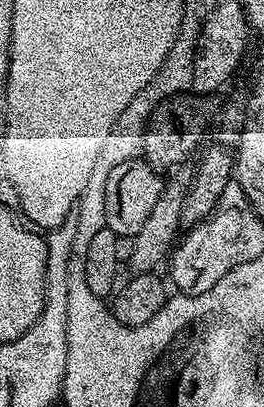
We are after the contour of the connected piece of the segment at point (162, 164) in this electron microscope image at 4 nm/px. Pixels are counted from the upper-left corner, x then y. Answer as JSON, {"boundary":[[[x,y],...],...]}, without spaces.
{"boundary":[[[182,93],[159,103],[153,111],[152,117],[149,118],[149,126],[145,129],[143,140],[145,162],[162,173],[168,173],[179,164],[186,162],[190,158],[189,154],[193,150],[196,152],[202,146],[201,138],[204,137],[209,122],[212,119],[214,122],[215,116],[218,114],[219,103],[216,103],[215,100],[213,95]]]}

